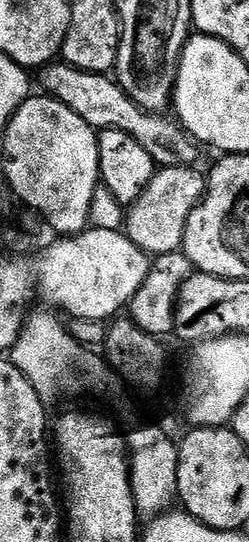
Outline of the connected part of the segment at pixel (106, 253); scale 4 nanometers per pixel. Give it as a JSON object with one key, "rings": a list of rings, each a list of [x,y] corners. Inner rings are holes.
{"rings":[[[89,227],[71,239],[56,239],[49,247],[48,254],[40,261],[40,297],[48,304],[45,306],[61,314],[69,313],[80,321],[104,321],[107,317],[112,319],[121,311],[127,310],[151,266],[149,254],[143,253],[129,239],[127,232]]]}

